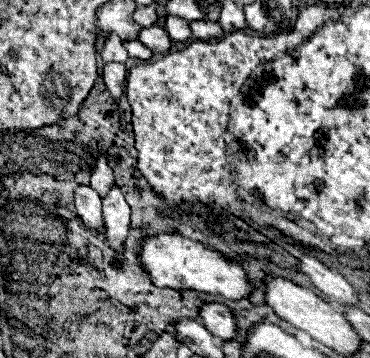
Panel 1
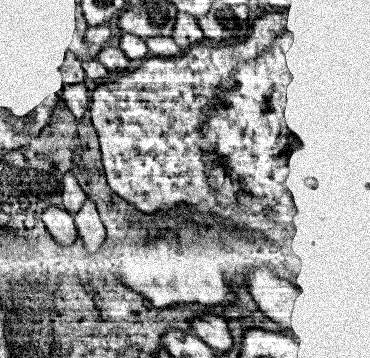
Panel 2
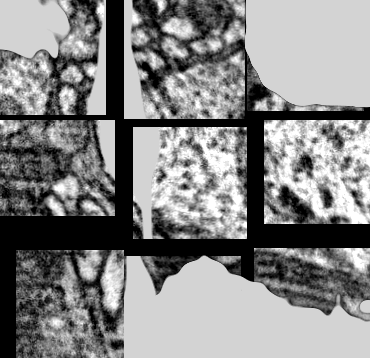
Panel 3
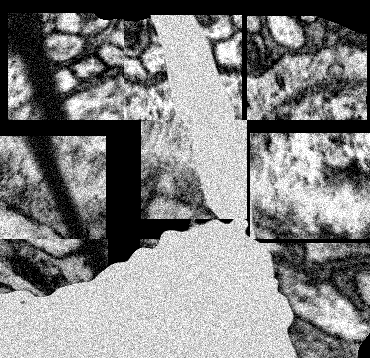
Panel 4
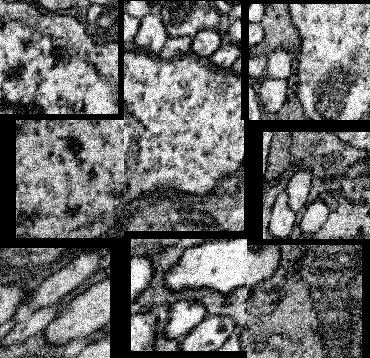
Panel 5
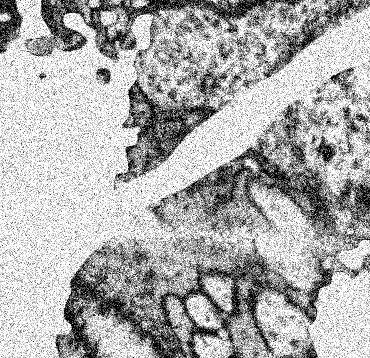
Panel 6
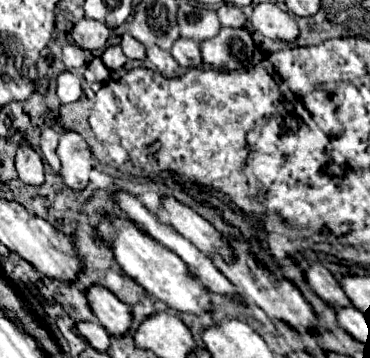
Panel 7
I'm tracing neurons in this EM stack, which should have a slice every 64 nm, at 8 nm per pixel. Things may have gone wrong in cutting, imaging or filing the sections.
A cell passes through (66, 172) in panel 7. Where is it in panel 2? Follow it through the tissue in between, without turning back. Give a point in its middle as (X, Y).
(93, 233)

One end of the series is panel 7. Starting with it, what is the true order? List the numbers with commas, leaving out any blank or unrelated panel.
7, 4, 6, 5, 2, 1, 3

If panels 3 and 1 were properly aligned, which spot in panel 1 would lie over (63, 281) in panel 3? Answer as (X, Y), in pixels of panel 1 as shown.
(76, 246)

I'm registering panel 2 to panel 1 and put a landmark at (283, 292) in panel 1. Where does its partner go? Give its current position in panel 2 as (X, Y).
(283, 301)

